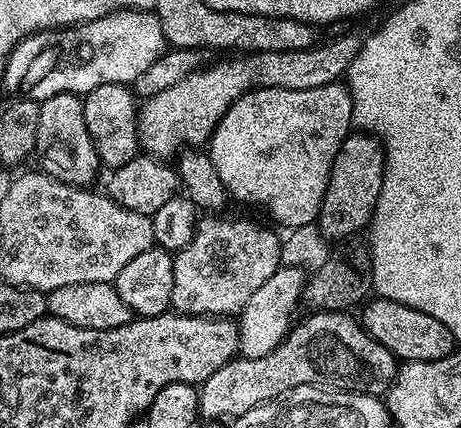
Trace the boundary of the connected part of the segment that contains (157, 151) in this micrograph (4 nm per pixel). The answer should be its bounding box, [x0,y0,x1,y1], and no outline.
[138,27,369,159]

